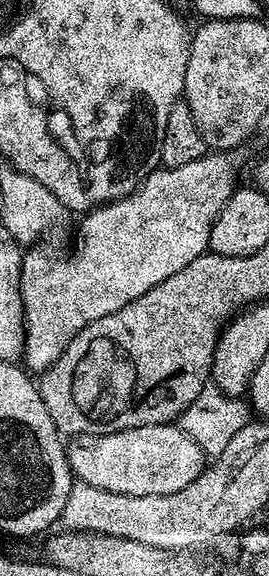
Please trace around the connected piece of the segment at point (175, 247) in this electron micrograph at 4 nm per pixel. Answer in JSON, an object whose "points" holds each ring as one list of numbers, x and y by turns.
{"points":[[208,151,194,159,194,163,182,163,182,167,158,167,130,195,87,210,81,216,84,218,80,221,72,254,51,253,41,247,29,248,24,253,20,290,24,304,22,365,25,370,43,374,82,327,106,315,114,315,114,311,122,311,126,303,134,303,138,295,146,295,150,287,158,287,162,279,170,279,170,275,182,271,186,263,194,263,198,255,209,252,208,240,214,219,218,219,218,211,222,211,226,199,238,188,236,161,232,157,235,156,228,151]]}

